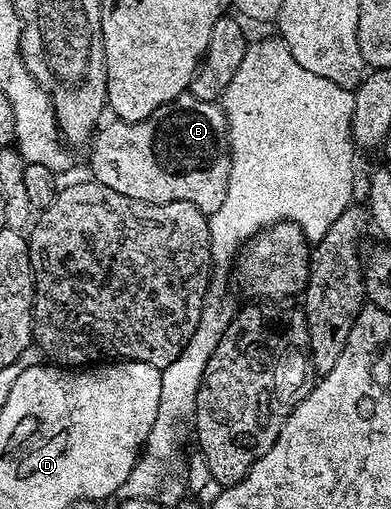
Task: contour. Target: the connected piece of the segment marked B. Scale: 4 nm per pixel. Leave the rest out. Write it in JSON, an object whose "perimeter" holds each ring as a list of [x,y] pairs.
{"perimeter":[[[186,91],[171,103],[159,107],[159,111],[147,115],[147,119],[113,119],[110,122],[110,125],[102,124],[91,141],[93,150],[89,153],[89,169],[93,172],[90,173],[92,180],[103,187],[111,187],[111,191],[119,191],[119,195],[147,203],[182,201],[199,207],[199,211],[206,215],[219,211],[227,195],[233,156],[229,153],[229,124],[224,108],[218,102],[195,99]]]}

